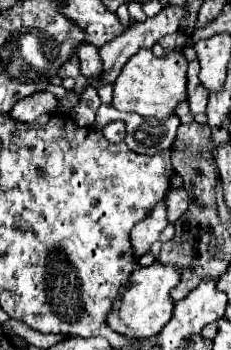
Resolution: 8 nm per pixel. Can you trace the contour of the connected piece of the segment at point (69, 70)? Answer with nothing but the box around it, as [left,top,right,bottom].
[57,55,81,79]

